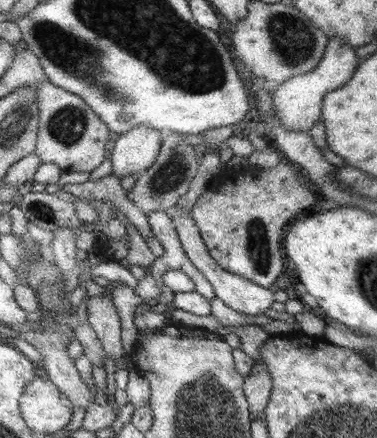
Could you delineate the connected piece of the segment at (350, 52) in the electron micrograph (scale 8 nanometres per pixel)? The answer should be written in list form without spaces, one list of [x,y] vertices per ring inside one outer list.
[[[331,37],[325,57],[322,58],[322,62],[314,70],[289,78],[282,84],[271,85],[271,90],[273,90],[273,113],[279,119],[283,129],[309,132],[311,127],[321,120],[321,101],[323,101],[323,97],[329,91],[335,91],[335,89],[343,87],[351,79],[359,59],[356,51],[357,48],[341,41],[339,37]]]

